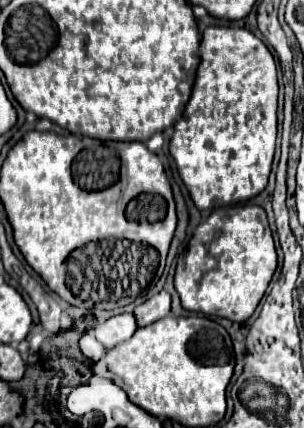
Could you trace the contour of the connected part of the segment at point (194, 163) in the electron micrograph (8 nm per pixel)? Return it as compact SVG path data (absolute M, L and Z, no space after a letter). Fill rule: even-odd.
M207 27L201 33L199 57L201 63L197 69L197 81L193 85L193 95L183 111L183 117L175 123L169 151L197 209L211 209L215 205L229 205L235 201L251 199L267 187L275 155L279 87L271 51L247 29Z

